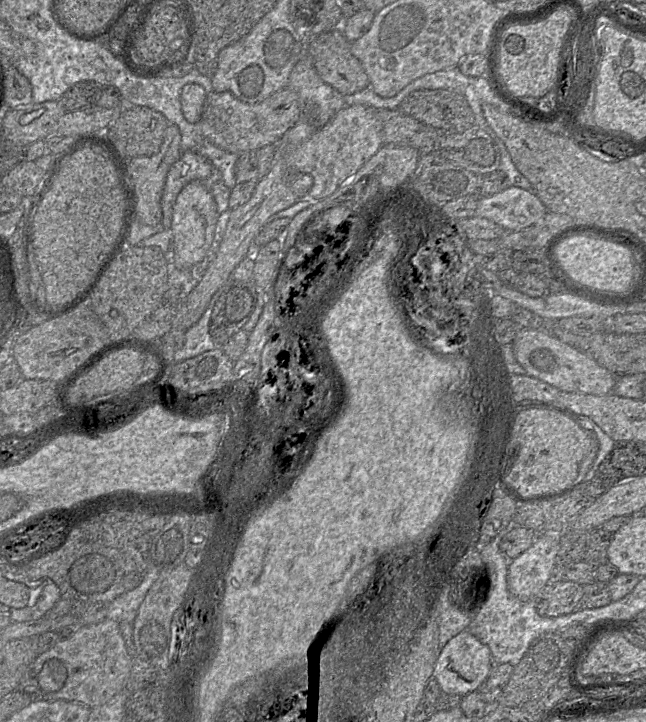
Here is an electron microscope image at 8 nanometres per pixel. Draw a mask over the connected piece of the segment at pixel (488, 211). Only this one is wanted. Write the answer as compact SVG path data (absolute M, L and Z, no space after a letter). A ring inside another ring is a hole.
M510 186L492 196L479 197L475 216L488 218L506 231L525 229L547 212L534 191Z

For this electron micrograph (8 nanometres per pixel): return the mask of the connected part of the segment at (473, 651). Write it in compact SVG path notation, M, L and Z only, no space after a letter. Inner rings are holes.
M464 630L451 638L441 650L434 666L433 677L443 693L465 696L479 689L493 665L489 647L468 630Z

